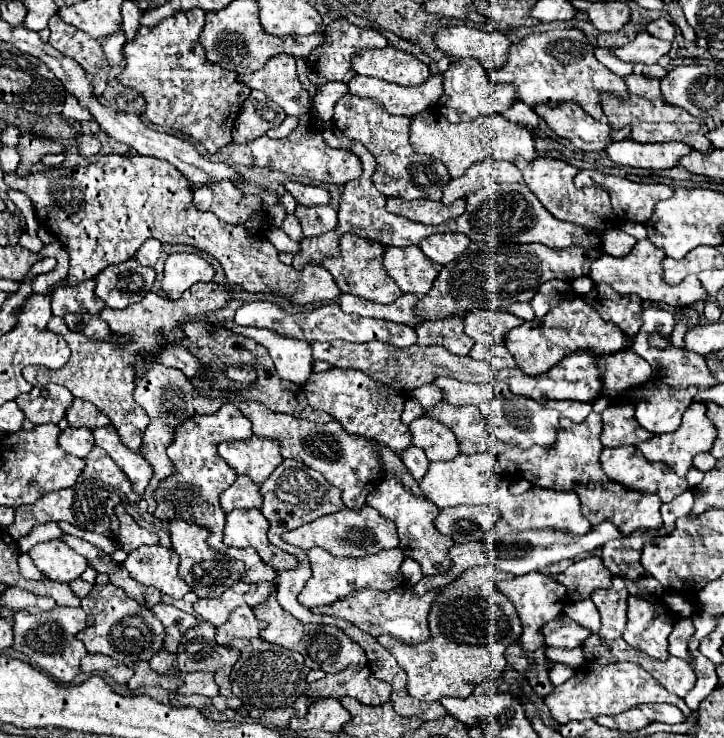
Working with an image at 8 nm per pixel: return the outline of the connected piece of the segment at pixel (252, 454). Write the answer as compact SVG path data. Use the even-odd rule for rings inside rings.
M250 436L248 440L222 442L218 446L218 454L238 474L250 476L254 484L262 484L284 460L278 442L258 436Z

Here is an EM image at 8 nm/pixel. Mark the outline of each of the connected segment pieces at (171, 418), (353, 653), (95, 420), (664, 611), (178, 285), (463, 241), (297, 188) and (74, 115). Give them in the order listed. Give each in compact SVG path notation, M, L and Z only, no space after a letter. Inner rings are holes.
M140 362L138 364L138 382L136 382L134 398L146 410L146 414L150 416L150 424L148 424L148 428L144 432L144 446L142 446L140 454L154 468L154 476L152 476L148 488L144 492L144 500L148 502L148 514L152 514L154 508L156 508L154 490L158 488L158 484L164 478L176 474L176 466L166 454L166 448L174 442L176 426L180 426L186 418L192 418L196 414L212 414L212 412L216 412L220 408L220 402L212 402L206 396L196 396L192 384L188 382L188 378L180 370L168 368L168 366L162 366L162 364L154 364L154 362L150 362L150 364ZM146 384L148 384L148 388L146 388Z
M272 592L260 606L254 606L252 610L254 610L258 620L266 620L268 622L266 630L260 630L260 638L264 638L264 640L268 640L272 644L284 646L288 650L300 652L312 670L342 672L350 664L358 664L358 666L366 666L368 664L368 658L366 658L362 646L352 642L352 638L348 638L340 628L336 628L336 626L322 626L322 624L302 624L300 620L296 620L292 614L288 614L278 604L276 592ZM334 628L336 628L336 638L334 638Z
M74 398L72 406L66 410L66 418L68 418L72 428L86 426L86 428L94 430L98 426L108 426L110 424L110 418L106 414L102 414L94 404L90 404L86 400L80 400L80 398Z
M628 598L628 624L624 630L624 640L652 658L666 660L668 636L672 632L674 620L666 606L652 606L642 598Z
M170 254L164 268L162 292L170 300L178 300L190 286L198 282L212 282L214 268L198 254Z
M432 234L420 242L420 250L438 264L448 264L468 248L466 234Z
M284 182L286 192L290 192L298 204L302 206L320 206L320 204L328 204L330 202L330 194L328 190L320 188L320 186L304 186L300 182Z
M67 92L66 100L64 100L62 115L64 115L68 119L75 119L80 123L91 120L91 114L88 109L80 106L78 100Z

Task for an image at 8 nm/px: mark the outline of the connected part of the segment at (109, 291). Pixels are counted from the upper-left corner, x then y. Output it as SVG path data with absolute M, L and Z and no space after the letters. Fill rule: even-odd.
M130 258L122 264L104 268L96 278L96 296L108 308L126 308L134 302L140 302L144 294L152 290L156 280L156 270L142 266L136 258Z

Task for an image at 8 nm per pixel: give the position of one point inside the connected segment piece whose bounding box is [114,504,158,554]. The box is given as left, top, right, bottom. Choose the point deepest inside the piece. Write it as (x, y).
(131, 535)

